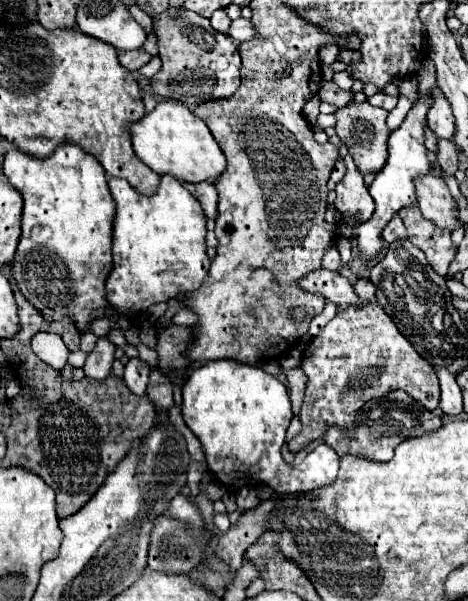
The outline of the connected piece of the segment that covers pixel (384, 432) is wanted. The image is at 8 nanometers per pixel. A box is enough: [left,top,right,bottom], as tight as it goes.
[324,391,440,461]

